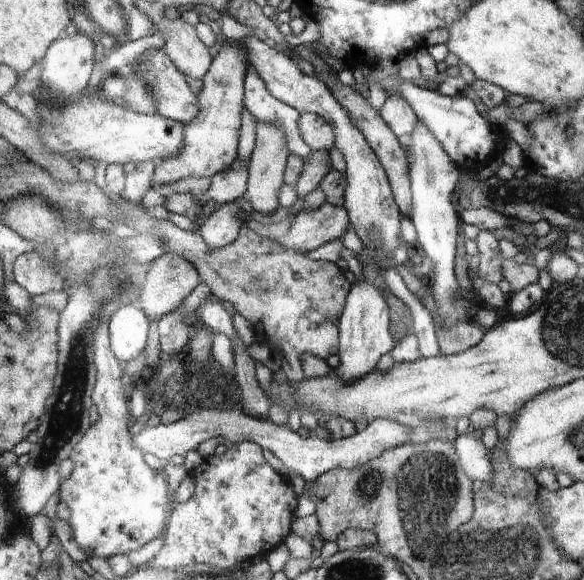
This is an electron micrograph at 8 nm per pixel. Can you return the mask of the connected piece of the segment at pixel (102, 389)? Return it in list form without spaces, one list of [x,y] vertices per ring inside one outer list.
[[[111,317],[110,321],[101,321],[93,343],[99,373],[94,401],[101,419],[74,448],[75,469],[60,491],[61,501],[67,503],[71,511],[69,524],[75,540],[89,557],[108,560],[145,547],[165,534],[169,509],[168,479],[161,471],[149,467],[143,449],[135,445],[132,428],[127,425],[131,415],[130,393],[123,385],[124,364],[112,347],[110,322]]]

